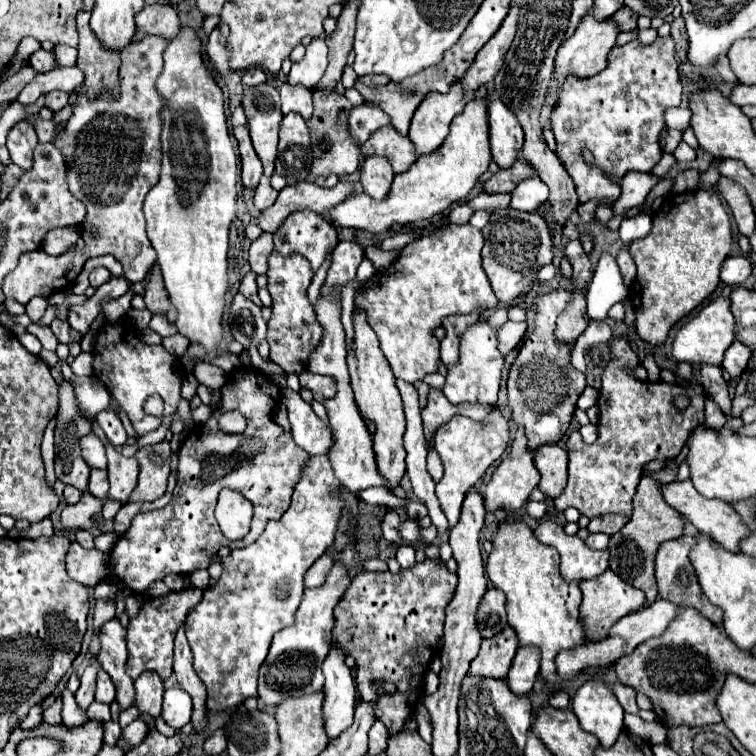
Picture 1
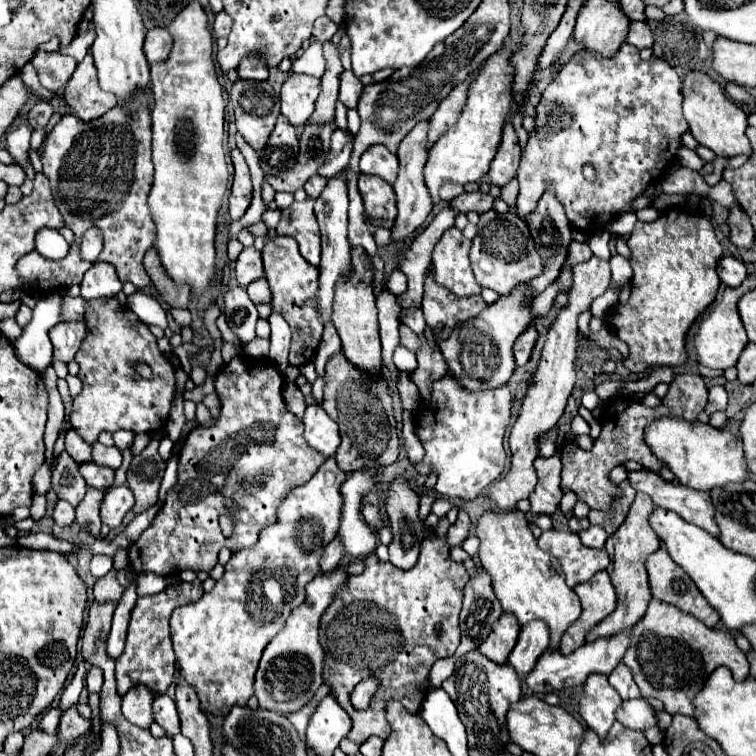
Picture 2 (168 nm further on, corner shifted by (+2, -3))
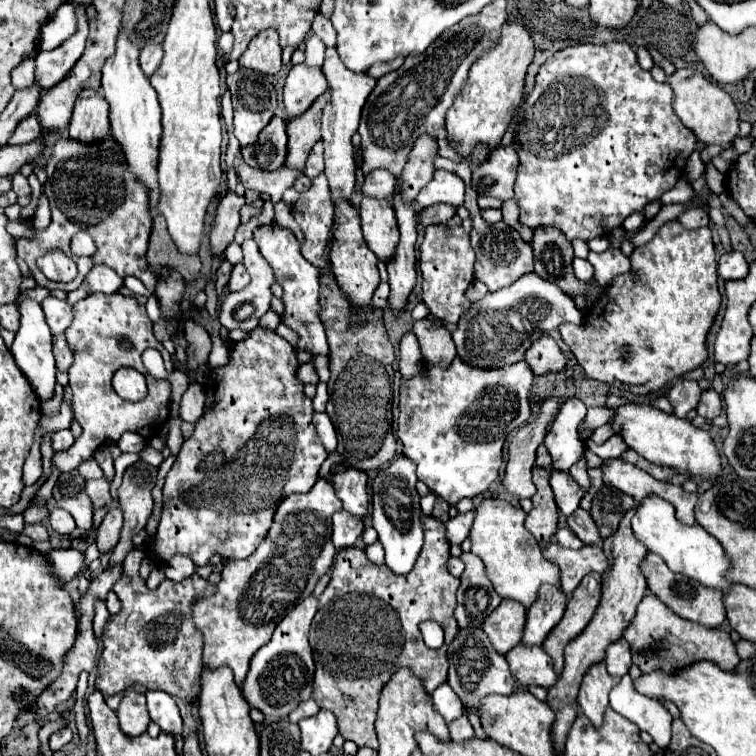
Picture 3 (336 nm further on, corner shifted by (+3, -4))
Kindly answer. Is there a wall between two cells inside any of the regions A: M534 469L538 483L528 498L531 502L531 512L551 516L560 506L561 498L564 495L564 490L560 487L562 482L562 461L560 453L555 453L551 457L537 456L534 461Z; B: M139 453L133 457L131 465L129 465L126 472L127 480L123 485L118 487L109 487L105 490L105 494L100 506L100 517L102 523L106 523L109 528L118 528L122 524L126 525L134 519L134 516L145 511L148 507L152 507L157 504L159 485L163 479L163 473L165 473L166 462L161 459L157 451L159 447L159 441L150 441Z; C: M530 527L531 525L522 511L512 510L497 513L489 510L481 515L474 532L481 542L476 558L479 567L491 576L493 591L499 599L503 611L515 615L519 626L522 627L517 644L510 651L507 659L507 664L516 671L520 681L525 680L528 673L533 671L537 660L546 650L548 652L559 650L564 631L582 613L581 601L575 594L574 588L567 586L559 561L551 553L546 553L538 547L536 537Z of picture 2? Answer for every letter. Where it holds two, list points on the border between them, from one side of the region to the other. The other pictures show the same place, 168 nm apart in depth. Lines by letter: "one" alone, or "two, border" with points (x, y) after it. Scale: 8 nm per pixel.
A: one
B: two, border (125, 484), (130, 488), (134, 502), (122, 518), (122, 523)
C: two, border (522, 628), (534, 619), (542, 620), (549, 633), (547, 649)

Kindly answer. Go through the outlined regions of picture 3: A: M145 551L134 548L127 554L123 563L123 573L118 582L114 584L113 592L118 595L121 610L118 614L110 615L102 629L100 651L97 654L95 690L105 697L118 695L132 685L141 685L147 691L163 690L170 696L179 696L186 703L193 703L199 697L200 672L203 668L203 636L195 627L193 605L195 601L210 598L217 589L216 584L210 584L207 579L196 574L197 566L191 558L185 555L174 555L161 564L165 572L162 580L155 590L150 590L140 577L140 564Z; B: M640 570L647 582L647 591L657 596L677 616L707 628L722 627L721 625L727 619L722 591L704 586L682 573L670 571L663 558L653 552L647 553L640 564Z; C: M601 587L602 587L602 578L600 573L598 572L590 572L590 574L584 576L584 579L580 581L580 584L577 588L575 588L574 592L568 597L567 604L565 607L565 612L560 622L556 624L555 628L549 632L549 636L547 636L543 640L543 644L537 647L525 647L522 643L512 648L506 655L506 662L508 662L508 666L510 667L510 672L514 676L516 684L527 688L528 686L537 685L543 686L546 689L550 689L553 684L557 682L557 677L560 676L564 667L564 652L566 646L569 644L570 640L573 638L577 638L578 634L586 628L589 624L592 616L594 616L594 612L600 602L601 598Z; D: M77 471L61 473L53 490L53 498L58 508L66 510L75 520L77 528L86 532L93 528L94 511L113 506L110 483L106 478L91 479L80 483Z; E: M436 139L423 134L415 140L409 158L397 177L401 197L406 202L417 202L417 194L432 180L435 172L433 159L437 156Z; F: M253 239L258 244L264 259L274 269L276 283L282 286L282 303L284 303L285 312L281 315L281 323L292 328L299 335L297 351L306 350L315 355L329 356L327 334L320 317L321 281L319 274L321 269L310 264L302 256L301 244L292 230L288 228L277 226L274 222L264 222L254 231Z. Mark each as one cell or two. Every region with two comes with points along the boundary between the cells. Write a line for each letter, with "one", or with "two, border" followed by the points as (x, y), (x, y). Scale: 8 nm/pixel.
A: two, border (195, 573), (179, 580), (166, 579)
B: one
C: two, border (541, 645), (543, 651), (552, 660), (553, 671), (557, 676)
D: two, border (83, 483), (84, 491), (91, 500), (94, 510)
E: one
F: one

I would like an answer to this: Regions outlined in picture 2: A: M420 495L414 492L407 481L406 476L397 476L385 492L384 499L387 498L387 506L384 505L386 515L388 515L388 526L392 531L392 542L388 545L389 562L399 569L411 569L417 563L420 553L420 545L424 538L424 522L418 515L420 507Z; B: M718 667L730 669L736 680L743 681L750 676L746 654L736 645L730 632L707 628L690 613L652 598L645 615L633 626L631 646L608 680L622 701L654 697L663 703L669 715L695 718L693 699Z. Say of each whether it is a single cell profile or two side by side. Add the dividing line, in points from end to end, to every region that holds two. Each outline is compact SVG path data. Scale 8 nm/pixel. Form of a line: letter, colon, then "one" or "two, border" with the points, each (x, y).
A: one
B: two, border (621, 662), (630, 671), (633, 682), (642, 696)

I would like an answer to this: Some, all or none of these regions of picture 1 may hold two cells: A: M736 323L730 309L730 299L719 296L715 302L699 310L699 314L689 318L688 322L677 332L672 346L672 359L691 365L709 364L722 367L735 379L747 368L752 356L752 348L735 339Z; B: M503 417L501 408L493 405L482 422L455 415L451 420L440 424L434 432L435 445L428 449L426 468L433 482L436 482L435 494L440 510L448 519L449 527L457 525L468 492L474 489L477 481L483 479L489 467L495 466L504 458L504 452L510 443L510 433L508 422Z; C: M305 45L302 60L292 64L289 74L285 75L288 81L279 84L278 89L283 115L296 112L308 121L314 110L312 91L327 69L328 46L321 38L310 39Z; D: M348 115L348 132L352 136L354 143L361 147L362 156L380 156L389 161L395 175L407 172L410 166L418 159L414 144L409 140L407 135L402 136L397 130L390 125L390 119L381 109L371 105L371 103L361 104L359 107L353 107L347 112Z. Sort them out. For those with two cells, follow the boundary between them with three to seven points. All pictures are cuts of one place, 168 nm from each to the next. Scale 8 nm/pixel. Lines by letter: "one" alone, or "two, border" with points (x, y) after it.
A: two, border (735, 339), (723, 354), (722, 366)
B: two, border (434, 448), (443, 469), (442, 476), (436, 483)
C: two, border (287, 82), (291, 84), (301, 83), (312, 90)
D: two, border (389, 125), (379, 127), (361, 146)

